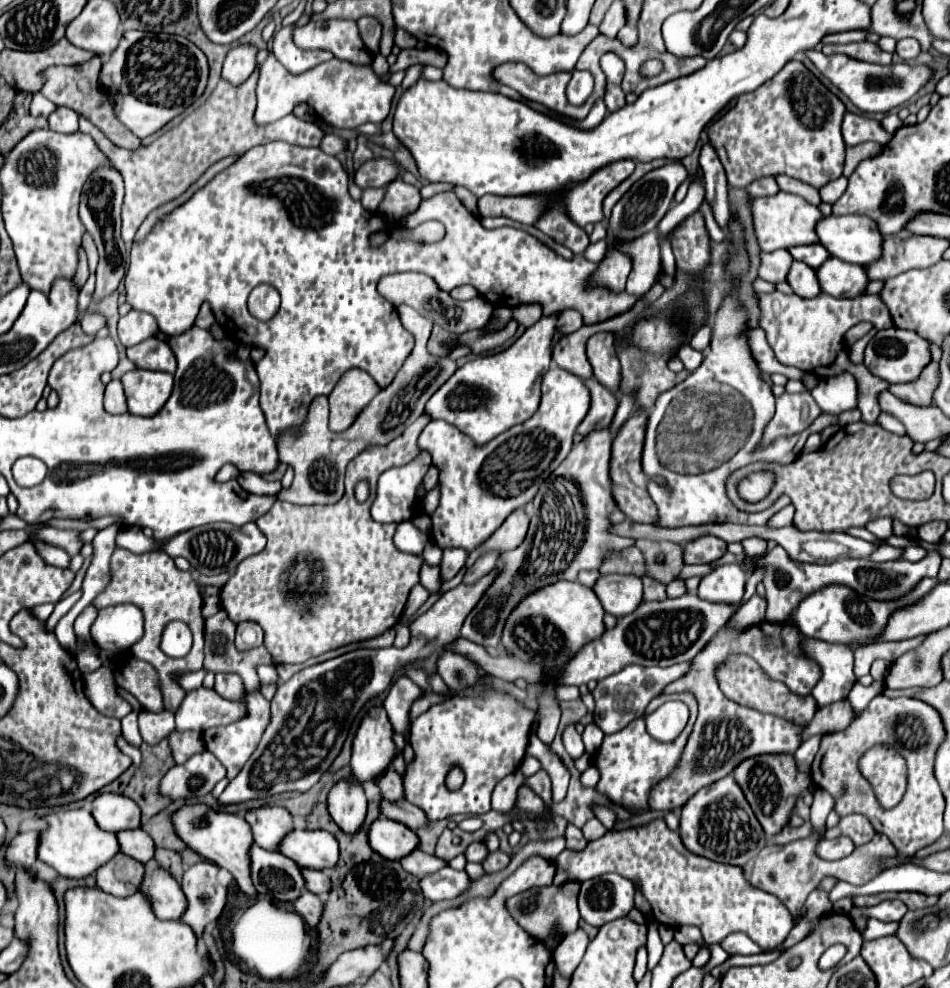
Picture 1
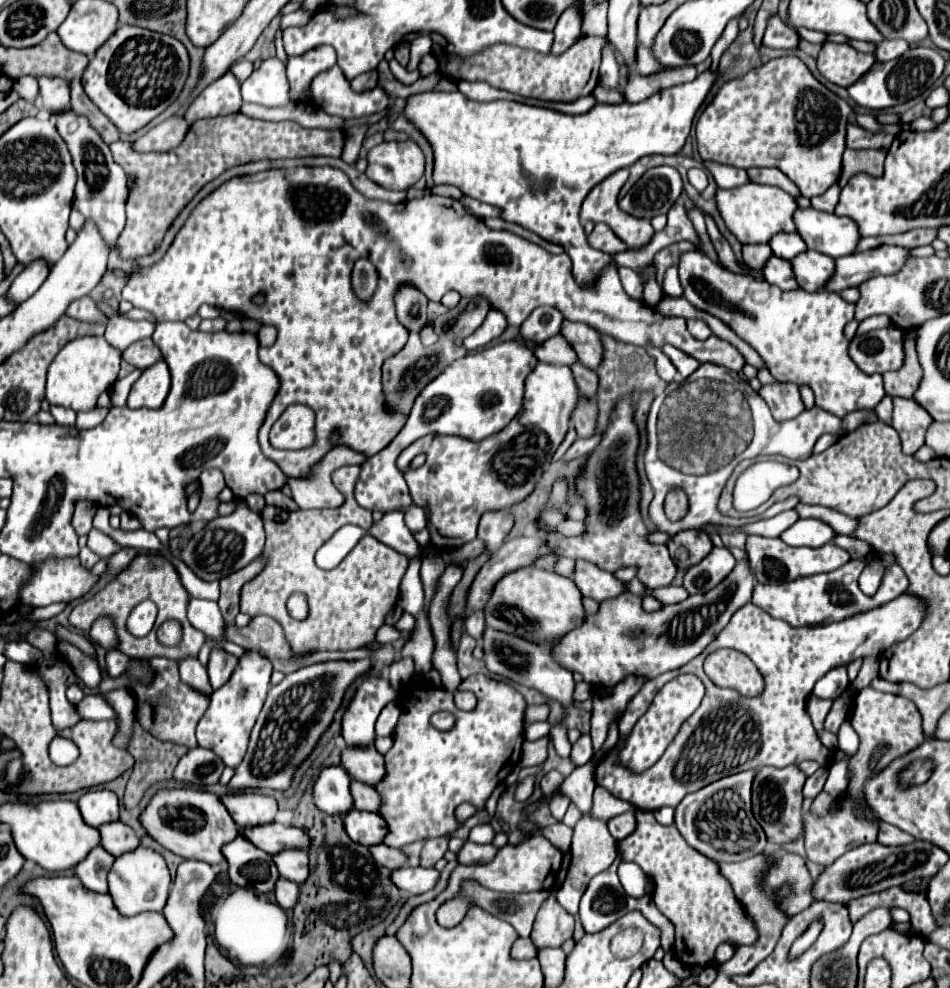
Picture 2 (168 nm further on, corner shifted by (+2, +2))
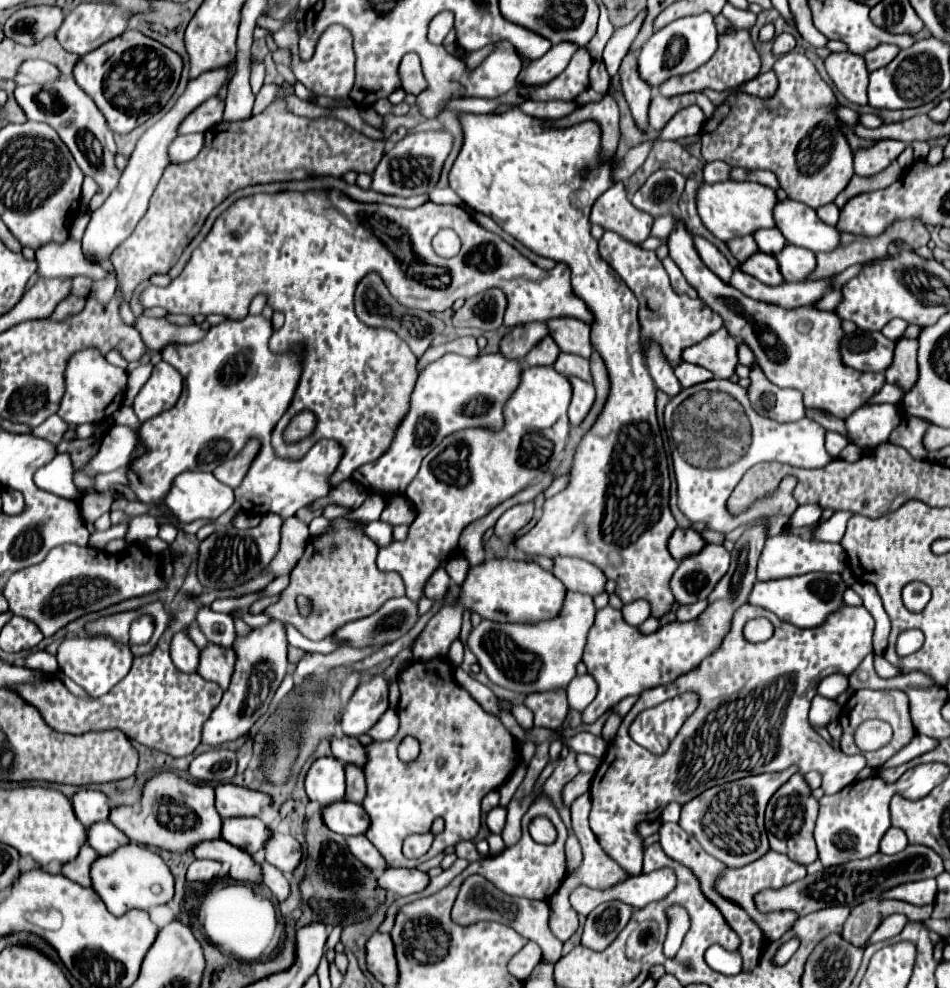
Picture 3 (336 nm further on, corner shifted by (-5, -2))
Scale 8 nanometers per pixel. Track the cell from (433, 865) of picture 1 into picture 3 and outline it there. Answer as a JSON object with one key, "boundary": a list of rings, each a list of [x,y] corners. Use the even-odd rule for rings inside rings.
{"boundary":[[[348,837],[348,847],[364,865],[372,867],[376,875],[382,875],[388,869],[388,863],[384,863],[380,851],[376,851],[376,847],[372,847],[366,837]]]}

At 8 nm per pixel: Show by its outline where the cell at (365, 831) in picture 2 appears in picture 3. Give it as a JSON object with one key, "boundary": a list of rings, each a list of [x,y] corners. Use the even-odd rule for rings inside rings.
{"boundary":[[[338,801],[324,807],[324,823],[328,829],[344,837],[364,835],[364,831],[368,831],[368,813],[362,805]]]}

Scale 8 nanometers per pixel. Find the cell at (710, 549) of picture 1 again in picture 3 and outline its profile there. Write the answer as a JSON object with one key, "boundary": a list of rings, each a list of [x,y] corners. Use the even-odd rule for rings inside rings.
{"boundary":[[[676,529],[668,541],[668,551],[676,561],[686,559],[688,555],[694,555],[696,551],[702,551],[706,545],[704,537],[694,529]]]}

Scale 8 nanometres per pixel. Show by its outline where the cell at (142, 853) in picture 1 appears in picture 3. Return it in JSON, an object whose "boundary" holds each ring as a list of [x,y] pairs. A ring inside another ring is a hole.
{"boundary":[[[100,821],[88,829],[88,843],[98,855],[110,855],[118,847],[128,845],[130,839],[110,821]]]}

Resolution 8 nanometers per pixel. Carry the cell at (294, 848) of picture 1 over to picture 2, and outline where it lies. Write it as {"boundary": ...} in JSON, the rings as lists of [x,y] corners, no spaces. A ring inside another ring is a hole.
{"boundary":[[[265,823],[257,827],[239,829],[239,835],[249,839],[255,847],[267,851],[283,851],[283,847],[301,847],[309,845],[309,837],[297,827],[283,827],[279,823]]]}

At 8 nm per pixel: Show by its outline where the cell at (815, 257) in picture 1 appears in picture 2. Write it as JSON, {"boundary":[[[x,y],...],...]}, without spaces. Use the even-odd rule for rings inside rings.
{"boundary":[[[777,233],[769,239],[769,247],[775,257],[781,259],[793,259],[793,255],[805,251],[805,243],[797,233]]]}

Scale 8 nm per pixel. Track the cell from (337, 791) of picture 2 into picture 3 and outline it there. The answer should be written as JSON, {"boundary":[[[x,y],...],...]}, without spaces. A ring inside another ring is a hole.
{"boundary":[[[322,757],[314,761],[306,775],[306,793],[310,801],[318,801],[322,807],[328,807],[328,803],[344,799],[344,791],[344,765],[334,757]]]}

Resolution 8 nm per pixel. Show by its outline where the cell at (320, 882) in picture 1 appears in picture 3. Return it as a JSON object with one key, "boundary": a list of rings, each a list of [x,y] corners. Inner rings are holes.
{"boundary":[[[274,833],[266,843],[266,861],[276,869],[284,871],[284,875],[292,875],[302,859],[302,847],[292,835]]]}

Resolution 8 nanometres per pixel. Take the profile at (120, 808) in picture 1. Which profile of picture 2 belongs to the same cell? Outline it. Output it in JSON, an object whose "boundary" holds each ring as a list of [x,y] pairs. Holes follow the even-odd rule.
{"boundary":[[[99,789],[87,791],[77,799],[77,807],[87,825],[99,827],[101,823],[111,823],[119,819],[119,801],[113,791]]]}

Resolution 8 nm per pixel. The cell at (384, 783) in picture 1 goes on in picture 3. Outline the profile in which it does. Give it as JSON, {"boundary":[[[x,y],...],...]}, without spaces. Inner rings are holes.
{"boundary":[[[332,737],[332,753],[344,765],[352,763],[352,765],[364,767],[364,763],[368,761],[366,747],[358,739],[354,739],[354,737],[342,737],[342,739]]]}

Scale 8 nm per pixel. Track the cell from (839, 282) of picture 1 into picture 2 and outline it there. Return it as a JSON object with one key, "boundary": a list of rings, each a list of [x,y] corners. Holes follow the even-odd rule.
{"boundary":[[[807,249],[795,255],[789,263],[797,277],[797,285],[805,291],[819,291],[825,285],[825,279],[833,275],[833,259],[821,255],[819,251]]]}

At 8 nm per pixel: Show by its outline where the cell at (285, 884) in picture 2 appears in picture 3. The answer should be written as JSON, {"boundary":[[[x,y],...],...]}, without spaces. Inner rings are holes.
{"boundary":[[[264,863],[262,865],[262,877],[264,877],[266,887],[278,897],[280,903],[288,899],[288,895],[290,895],[290,883],[288,883],[288,879],[286,879],[284,873],[280,873],[276,867]]]}

